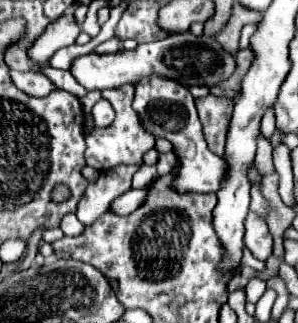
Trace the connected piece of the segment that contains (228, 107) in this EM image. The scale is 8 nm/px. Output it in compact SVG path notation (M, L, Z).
M207 94L205 98L197 98L195 106L203 124L203 136L205 136L209 150L223 157L225 142L227 142L227 128L233 116L235 98Z

